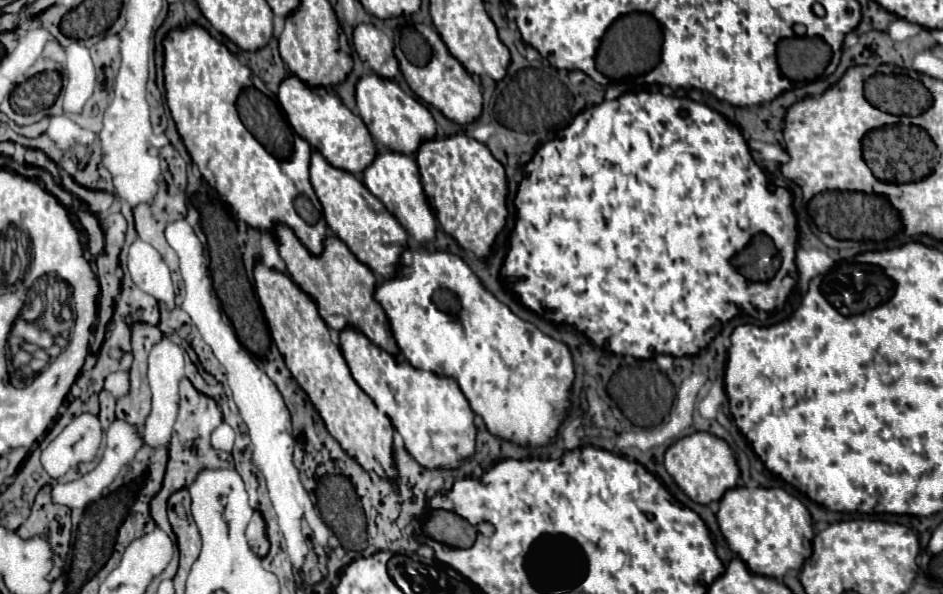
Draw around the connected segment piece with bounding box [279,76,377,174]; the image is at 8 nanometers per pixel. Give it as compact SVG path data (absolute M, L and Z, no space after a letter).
M289 76L279 86L279 102L287 114L289 124L293 130L307 140L317 152L323 154L323 158L339 170L361 174L371 160L377 156L377 146L363 124L359 116L355 116L349 108L343 106L343 102L327 88L309 88L299 78Z

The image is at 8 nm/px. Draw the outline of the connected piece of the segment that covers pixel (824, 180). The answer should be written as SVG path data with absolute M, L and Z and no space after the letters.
M853 66L819 98L803 98L789 108L785 116L783 142L791 160L781 166L781 172L785 178L801 186L805 200L811 200L815 194L825 190L873 192L877 178L863 160L861 142L869 130L895 124L895 116L877 112L863 94L863 82L873 74L873 66Z

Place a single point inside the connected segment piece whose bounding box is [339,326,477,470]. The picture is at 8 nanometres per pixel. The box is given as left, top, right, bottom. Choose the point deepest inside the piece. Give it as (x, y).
(430, 412)

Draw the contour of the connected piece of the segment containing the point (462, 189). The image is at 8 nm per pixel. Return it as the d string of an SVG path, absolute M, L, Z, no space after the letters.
M465 134L447 140L427 140L417 152L417 164L427 202L441 228L479 260L489 258L495 238L507 222L507 178L503 166L491 156L485 144Z

